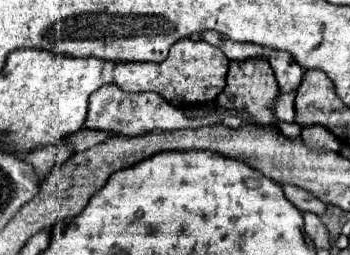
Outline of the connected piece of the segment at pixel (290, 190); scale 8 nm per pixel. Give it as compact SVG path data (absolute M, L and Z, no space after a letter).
M290 184L284 186L284 194L286 194L288 200L292 200L294 206L296 206L298 210L302 210L302 212L314 212L314 214L322 216L322 214L326 214L326 210L328 210L328 206L326 206L322 200L318 200L318 198L312 196L310 192L300 190L300 188L296 188L296 186L290 186Z

